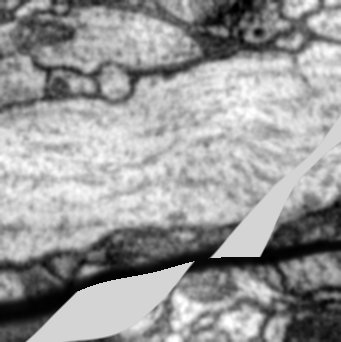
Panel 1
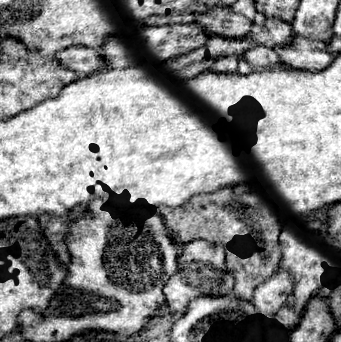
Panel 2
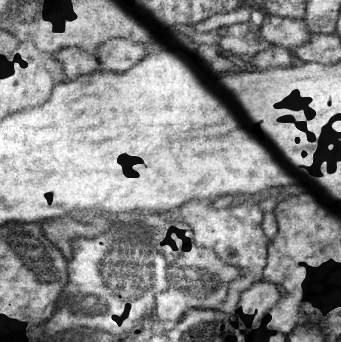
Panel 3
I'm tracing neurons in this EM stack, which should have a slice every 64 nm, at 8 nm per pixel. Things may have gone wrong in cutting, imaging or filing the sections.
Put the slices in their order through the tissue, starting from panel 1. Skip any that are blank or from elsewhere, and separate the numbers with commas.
1, 3, 2

